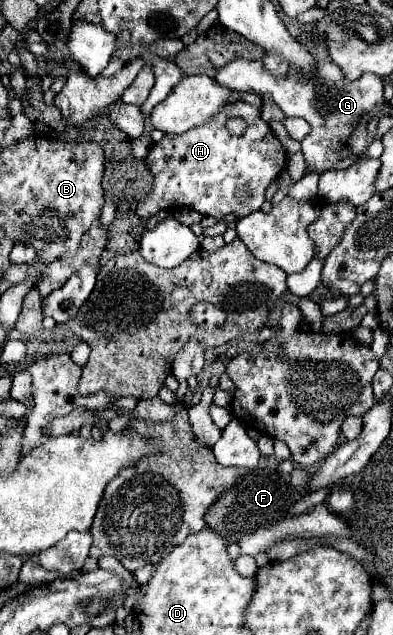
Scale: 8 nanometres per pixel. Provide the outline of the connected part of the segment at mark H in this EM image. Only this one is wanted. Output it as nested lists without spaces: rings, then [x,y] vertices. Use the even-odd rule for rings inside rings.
[[[235,101],[225,105],[211,123],[203,123],[203,127],[193,127],[183,135],[169,137],[165,135],[159,143],[149,149],[145,157],[147,169],[153,173],[153,189],[151,193],[139,201],[137,215],[147,219],[159,211],[171,209],[195,209],[201,215],[215,217],[219,221],[229,215],[247,217],[253,211],[259,211],[265,203],[265,189],[281,175],[287,165],[287,153],[271,127],[263,123],[261,109],[243,101]],[[231,117],[239,117],[247,123],[243,135],[235,137],[225,127]],[[237,185],[245,185],[251,195],[245,201],[237,201],[235,189]]]

